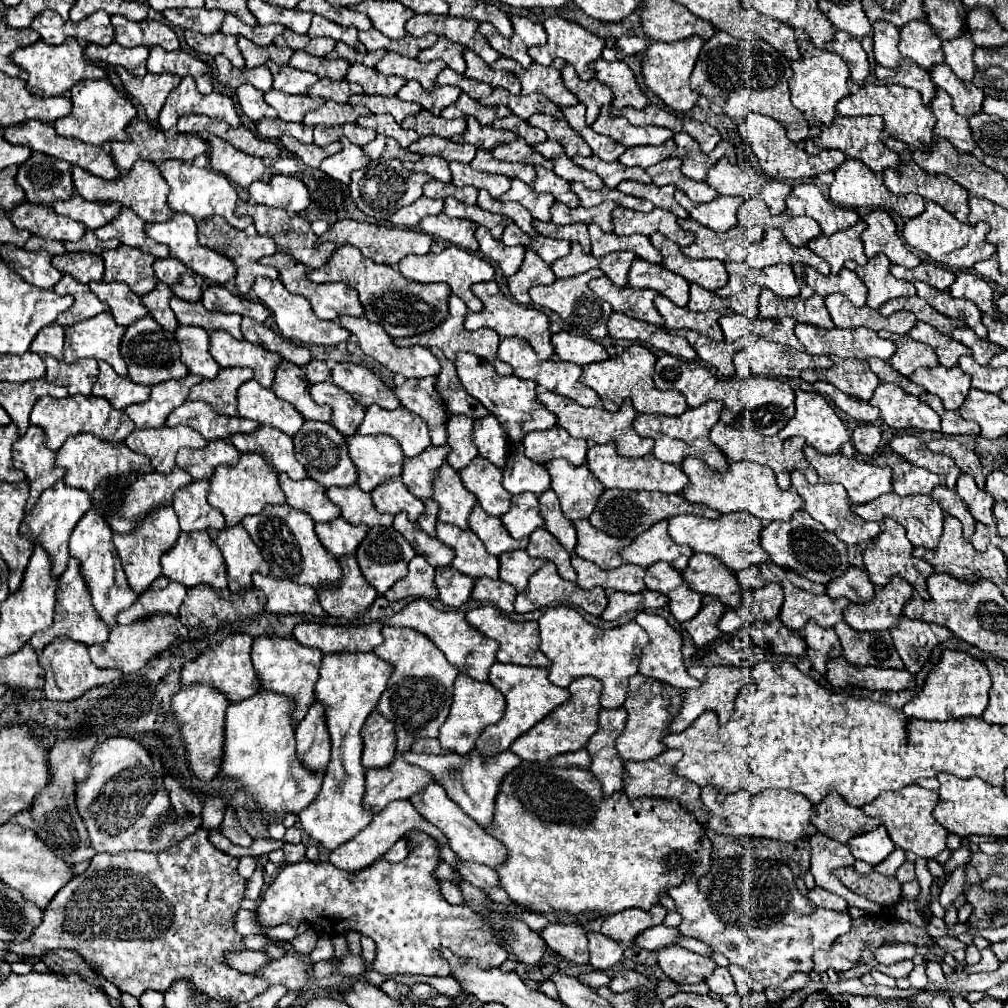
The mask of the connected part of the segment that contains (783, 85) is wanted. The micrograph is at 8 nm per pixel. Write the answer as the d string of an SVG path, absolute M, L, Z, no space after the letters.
M715 31L713 37L705 41L689 83L693 91L705 95L709 103L719 105L723 113L731 117L735 123L743 123L749 111L761 113L783 123L787 137L799 143L809 137L809 125L803 113L799 113L799 109L791 105L789 79L791 79L791 63L785 61L785 57L771 45L765 45L763 41L749 43L733 39L723 31Z

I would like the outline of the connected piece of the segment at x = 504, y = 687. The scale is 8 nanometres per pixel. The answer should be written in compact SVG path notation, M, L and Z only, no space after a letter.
M493 663L491 667L491 685L499 689L505 695L507 709L499 723L489 725L483 729L483 733L477 739L477 749L483 753L483 757L493 757L495 753L507 751L511 743L527 733L535 723L539 723L543 717L547 717L553 709L563 705L569 699L569 691L551 685L547 679L549 671L543 667L523 667L523 665L507 665L507 663Z

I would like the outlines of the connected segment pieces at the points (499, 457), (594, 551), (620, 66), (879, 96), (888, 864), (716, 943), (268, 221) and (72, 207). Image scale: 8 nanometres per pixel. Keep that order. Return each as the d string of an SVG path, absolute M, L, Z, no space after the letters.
M491 413L487 417L475 419L473 437L475 437L475 445L477 445L481 457L489 459L497 467L505 465L505 461L507 461L507 433L495 421L495 417Z
M587 519L573 521L573 527L577 531L577 545L575 545L575 555L583 557L601 569L615 569L623 563L619 557L619 551L629 545L629 541L617 539L617 537L607 537L605 533L597 531Z
M595 61L595 79L607 85L613 91L611 115L619 115L623 107L643 109L647 105L647 97L639 89L633 71L623 61Z
M867 83L861 85L861 89L853 95L843 97L837 103L837 113L843 117L855 117L855 115L881 115L885 123L885 133L893 139L903 141L911 149L919 149L919 145L929 145L933 141L933 127L935 127L935 115L921 103L919 93L915 89L907 89L901 85L875 85Z
M895 849L885 861L881 861L879 865L875 865L873 869L877 873L883 873L883 875L895 875L895 871L905 863L905 853L903 849Z
M747 855L717 857L711 861L709 871L703 877L689 873L681 885L669 887L667 893L675 901L675 911L683 917L677 927L681 935L699 939L711 949L723 953L729 963L747 969L765 989L781 985L793 973L809 973L813 969L813 953L817 949L829 951L833 941L851 929L851 917L847 911L839 913L811 905L811 901L807 901L807 897L797 889L793 871L779 861L763 861Z
M251 203L239 205L239 207L237 207L237 215L249 215L249 217L253 217L253 223L255 223L255 229L257 229L259 235L269 235L269 237L273 237L275 245L277 245L283 253L295 257L297 261L301 261L301 263L303 263L305 267L309 267L309 269L315 269L315 267L321 267L323 263L327 263L329 257L331 257L333 251L335 251L335 243L315 245L315 243L317 243L317 235L311 231L311 225L309 225L303 217L299 217L299 215L289 217L287 211L271 209L271 207L267 207L267 205L251 205Z
M75 195L69 201L53 201L51 207L59 215L67 215L75 221L85 223L89 229L99 229L105 223L109 223L113 217L119 215L121 205L119 203L95 203L85 201L81 195Z

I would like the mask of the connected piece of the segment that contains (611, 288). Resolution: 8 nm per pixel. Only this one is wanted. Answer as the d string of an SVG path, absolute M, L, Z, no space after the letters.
M607 277L593 279L589 283L589 289L599 295L601 299L609 301L613 311L621 311L633 319L653 323L657 327L663 327L663 317L653 305L653 299L657 293L653 289L633 289L633 287L617 287Z

